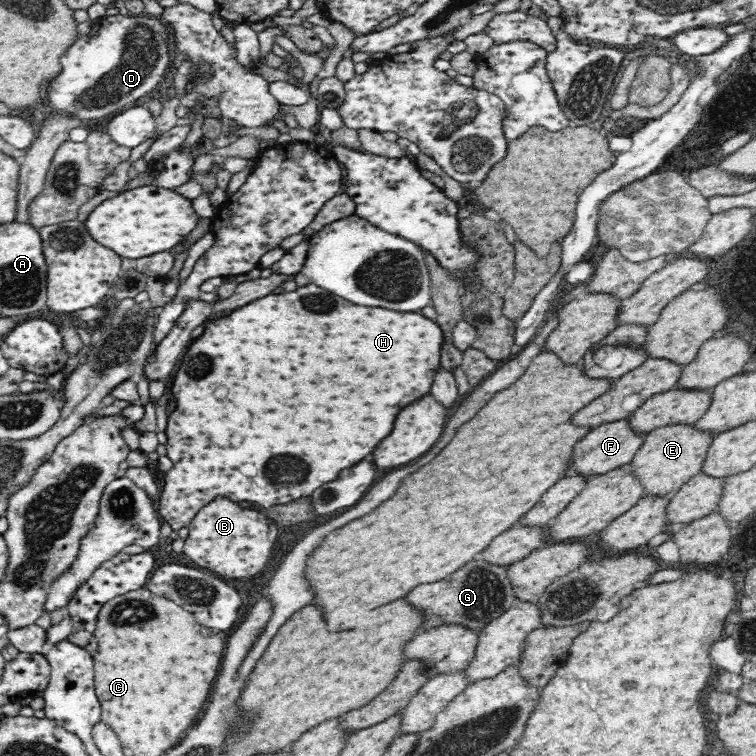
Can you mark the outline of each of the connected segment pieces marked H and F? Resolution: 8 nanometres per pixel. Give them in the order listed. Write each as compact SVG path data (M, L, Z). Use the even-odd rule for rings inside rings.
M314 284L286 294L268 294L260 300L232 310L230 316L210 318L200 325L204 328L204 334L192 340L188 352L182 353L178 360L180 366L172 375L168 387L170 399L176 400L176 406L167 418L164 444L165 454L173 462L173 466L163 476L164 485L159 494L158 508L163 520L173 530L188 526L196 513L216 496L225 496L237 503L255 502L266 509L311 496L316 488L332 482L340 474L340 470L350 468L364 456L368 456L376 448L376 444L392 432L400 408L430 392L434 374L440 368L442 329L437 322L424 318L421 312L396 312L386 308L350 304L348 300L342 300Z
M626 419L601 424L598 428L590 430L584 436L584 440L580 440L578 446L574 446L574 454L572 454L572 460L568 464L566 474L582 475L582 477L590 478L628 464L634 458L634 454L638 452L638 448L642 446L644 436L644 433L634 433Z

